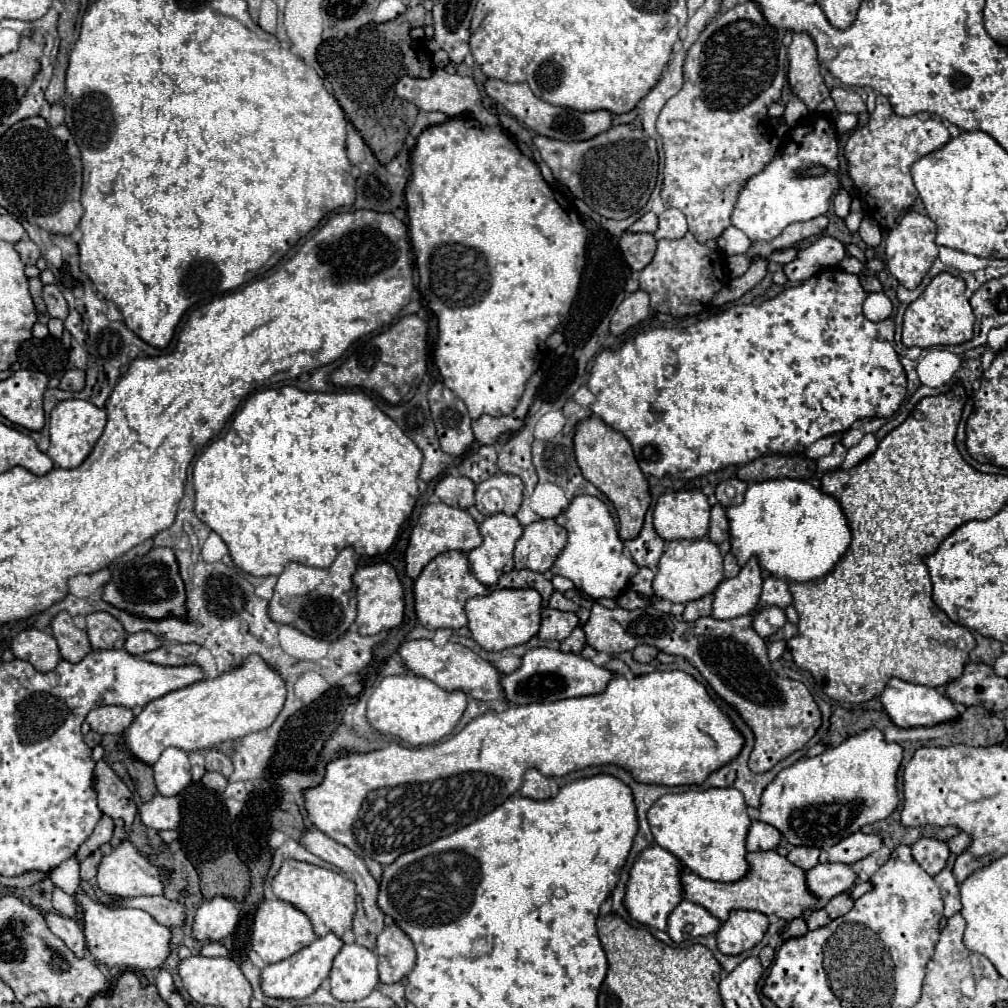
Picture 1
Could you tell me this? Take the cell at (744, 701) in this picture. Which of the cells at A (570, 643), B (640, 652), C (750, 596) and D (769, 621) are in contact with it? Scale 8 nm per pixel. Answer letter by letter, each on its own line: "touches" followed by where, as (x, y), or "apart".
A: touches (584, 634)
B: touches (646, 644)
C: touches (731, 618)
D: touches (756, 631)

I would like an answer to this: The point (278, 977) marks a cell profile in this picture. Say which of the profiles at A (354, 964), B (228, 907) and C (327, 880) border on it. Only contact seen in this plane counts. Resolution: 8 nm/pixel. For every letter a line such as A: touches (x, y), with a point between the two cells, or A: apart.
A: touches (336, 956)
B: apart
C: touches (329, 932)

